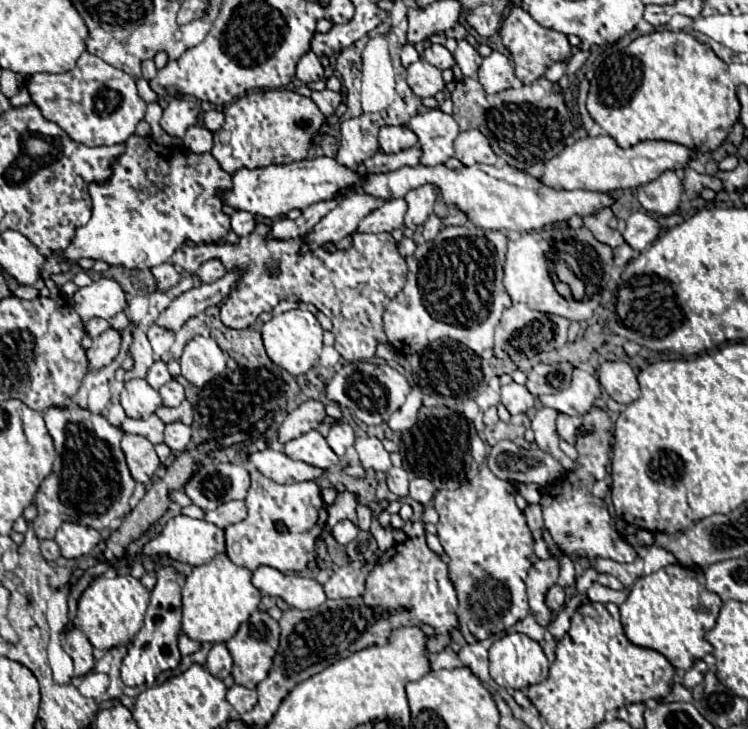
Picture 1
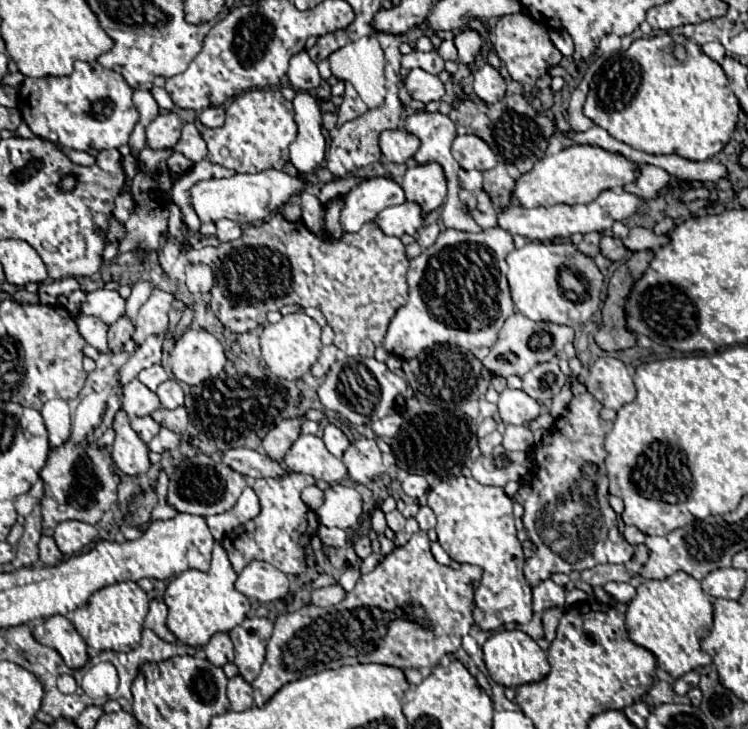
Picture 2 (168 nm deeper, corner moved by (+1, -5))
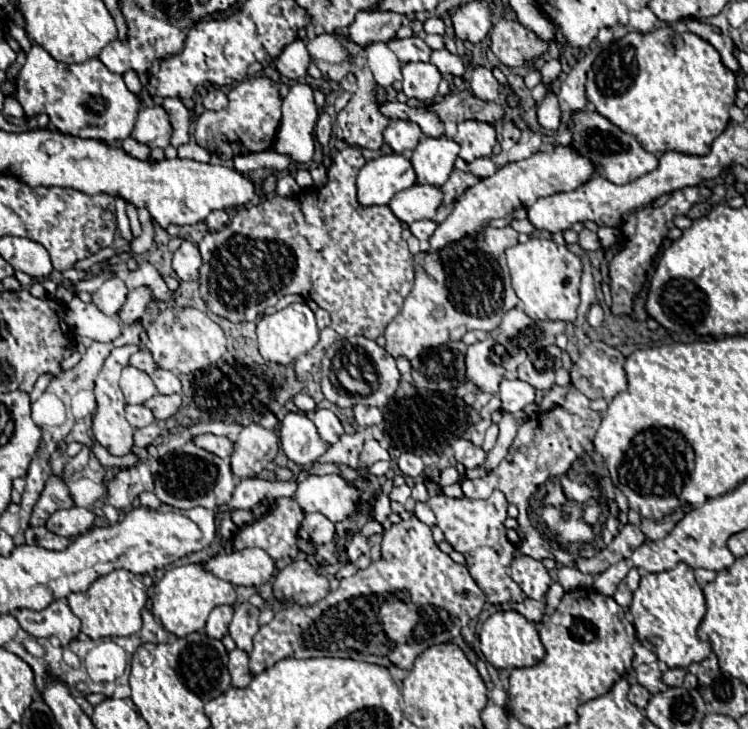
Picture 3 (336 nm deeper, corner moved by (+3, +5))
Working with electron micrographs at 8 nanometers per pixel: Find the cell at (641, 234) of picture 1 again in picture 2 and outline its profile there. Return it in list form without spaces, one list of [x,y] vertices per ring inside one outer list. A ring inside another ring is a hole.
[[[605,235],[605,237],[601,239],[599,247],[601,247],[601,253],[603,253],[609,261],[619,261],[619,259],[623,259],[623,255],[627,253],[625,247],[623,247],[623,243],[621,243],[621,239],[615,239],[615,237],[611,237],[611,235]]]

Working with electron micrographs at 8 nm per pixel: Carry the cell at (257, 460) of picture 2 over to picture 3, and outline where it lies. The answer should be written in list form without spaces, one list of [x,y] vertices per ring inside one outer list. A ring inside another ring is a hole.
[[[199,435],[195,437],[195,445],[203,447],[211,453],[215,453],[221,459],[227,459],[233,455],[233,441],[227,437],[217,437],[217,435]]]

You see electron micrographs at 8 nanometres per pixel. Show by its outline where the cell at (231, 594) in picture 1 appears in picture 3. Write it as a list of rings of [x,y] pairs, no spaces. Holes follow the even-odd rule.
[[[183,563],[171,567],[163,579],[155,585],[153,597],[153,615],[163,623],[163,627],[177,635],[185,637],[189,633],[197,633],[205,629],[207,617],[211,609],[219,605],[235,605],[237,593],[229,581],[215,577],[211,571],[205,569],[203,563]]]

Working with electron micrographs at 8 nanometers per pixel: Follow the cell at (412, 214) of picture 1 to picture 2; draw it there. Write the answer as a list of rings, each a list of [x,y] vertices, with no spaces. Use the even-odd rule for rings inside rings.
[[[425,163],[409,167],[403,183],[401,183],[407,201],[415,201],[421,205],[423,213],[431,213],[439,205],[443,205],[447,197],[447,179],[439,163]]]

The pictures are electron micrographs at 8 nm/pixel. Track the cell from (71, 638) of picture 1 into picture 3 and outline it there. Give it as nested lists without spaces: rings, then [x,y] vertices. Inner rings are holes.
[[[53,601],[43,611],[21,609],[17,613],[19,625],[33,637],[57,637],[63,647],[77,639],[81,621],[71,613],[65,601]]]

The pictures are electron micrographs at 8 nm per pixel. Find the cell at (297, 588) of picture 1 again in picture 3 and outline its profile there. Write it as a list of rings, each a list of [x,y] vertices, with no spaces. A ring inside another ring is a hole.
[[[263,549],[217,553],[205,561],[205,567],[213,575],[243,587],[261,587],[275,575],[275,561]]]

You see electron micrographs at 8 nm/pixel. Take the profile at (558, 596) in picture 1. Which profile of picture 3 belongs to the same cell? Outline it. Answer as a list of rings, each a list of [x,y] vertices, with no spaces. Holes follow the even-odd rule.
[[[521,553],[515,555],[511,563],[511,577],[517,581],[523,593],[535,601],[543,601],[545,593],[549,591],[553,583],[549,577],[549,571],[543,567],[541,561],[535,561]]]

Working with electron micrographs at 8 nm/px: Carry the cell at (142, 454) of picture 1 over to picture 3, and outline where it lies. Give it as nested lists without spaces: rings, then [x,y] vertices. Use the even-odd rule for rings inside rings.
[[[137,345],[115,347],[107,357],[97,381],[95,381],[95,397],[97,397],[97,413],[93,417],[93,437],[111,453],[111,455],[127,455],[133,449],[133,433],[135,429],[125,419],[125,397],[119,387],[119,375],[129,365],[129,357],[137,353]]]

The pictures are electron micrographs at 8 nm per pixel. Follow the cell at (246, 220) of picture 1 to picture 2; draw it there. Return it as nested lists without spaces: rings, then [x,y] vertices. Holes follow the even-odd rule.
[[[221,219],[219,223],[215,223],[215,227],[217,227],[217,239],[219,241],[233,241],[233,239],[241,237],[241,227],[235,221]]]

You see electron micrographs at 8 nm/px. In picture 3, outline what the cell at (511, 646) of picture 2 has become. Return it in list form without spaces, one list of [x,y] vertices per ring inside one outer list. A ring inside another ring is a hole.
[[[499,611],[491,615],[481,631],[479,631],[479,649],[485,659],[495,669],[517,669],[517,667],[533,667],[545,657],[545,647],[539,639],[539,633],[531,621],[525,621],[517,611]]]

